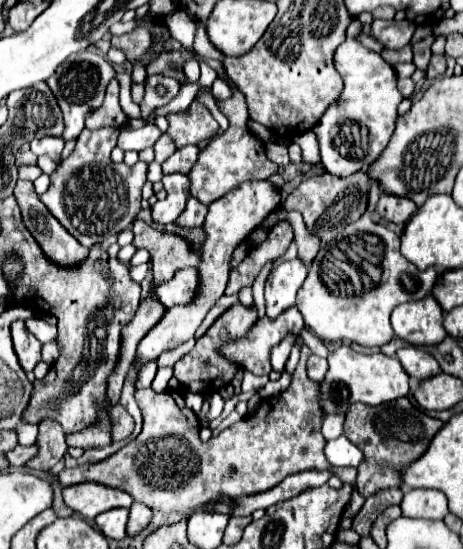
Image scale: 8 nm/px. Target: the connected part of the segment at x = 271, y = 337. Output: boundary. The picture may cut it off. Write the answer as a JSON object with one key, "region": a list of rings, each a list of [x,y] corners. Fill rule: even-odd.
{"region":[[[296,306],[288,308],[288,312],[282,312],[276,320],[264,316],[258,318],[258,322],[250,328],[248,336],[240,340],[232,340],[232,344],[224,344],[220,348],[220,354],[226,360],[232,360],[242,370],[248,370],[256,376],[268,376],[272,372],[270,368],[270,350],[288,334],[300,334],[304,328],[304,320]]]}

